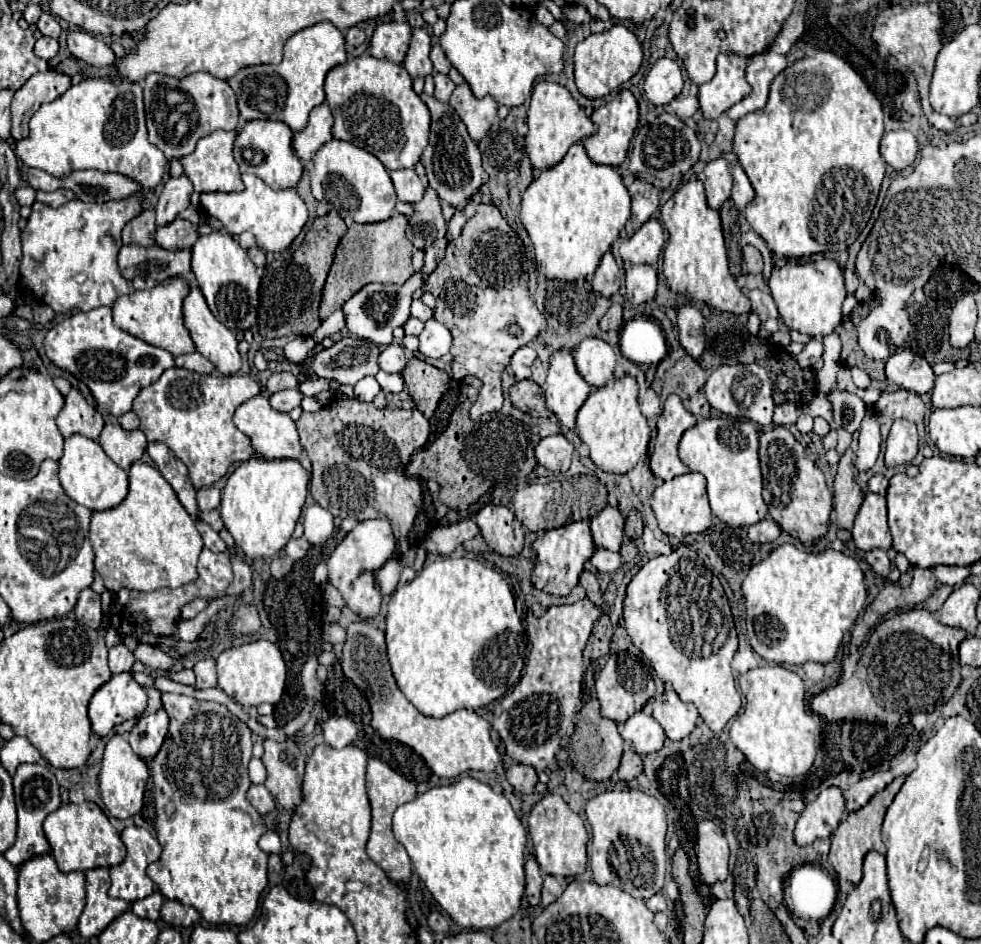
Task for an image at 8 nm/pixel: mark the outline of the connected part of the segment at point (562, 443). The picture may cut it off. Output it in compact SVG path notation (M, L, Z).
M551 435L537 443L535 459L551 473L565 473L571 465L573 445L563 435Z

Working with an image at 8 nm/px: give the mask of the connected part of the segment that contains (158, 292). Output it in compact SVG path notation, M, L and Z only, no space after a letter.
M171 277L165 283L157 283L153 289L135 291L133 295L121 295L113 303L113 321L123 331L169 351L173 357L193 353L195 345L183 323L183 299L189 295L191 285L187 279Z

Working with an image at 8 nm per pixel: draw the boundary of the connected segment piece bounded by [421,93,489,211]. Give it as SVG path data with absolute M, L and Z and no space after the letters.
M421 93L421 99L427 103L431 111L431 135L429 145L421 155L421 163L427 171L429 187L437 191L439 199L447 205L451 205L455 211L463 211L465 205L471 201L471 197L481 189L481 185L489 179L489 175L481 167L481 151L477 143L469 137L463 121L455 113L455 109L447 103L437 101L435 97L429 97L427 93Z

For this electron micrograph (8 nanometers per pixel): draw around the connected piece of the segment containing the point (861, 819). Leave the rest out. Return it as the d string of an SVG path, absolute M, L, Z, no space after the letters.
M905 775L893 779L893 783L889 783L879 795L875 795L871 799L871 803L867 803L867 807L861 807L859 811L851 813L845 821L839 823L837 831L833 833L831 837L831 851L829 851L829 865L837 871L837 875L841 879L847 879L851 881L853 885L857 885L861 881L861 875L863 875L863 859L869 851L877 851L881 855L885 855L885 845L881 841L881 823L883 823L883 817L889 809L889 805L893 803L895 795L899 793L901 785L905 783Z

